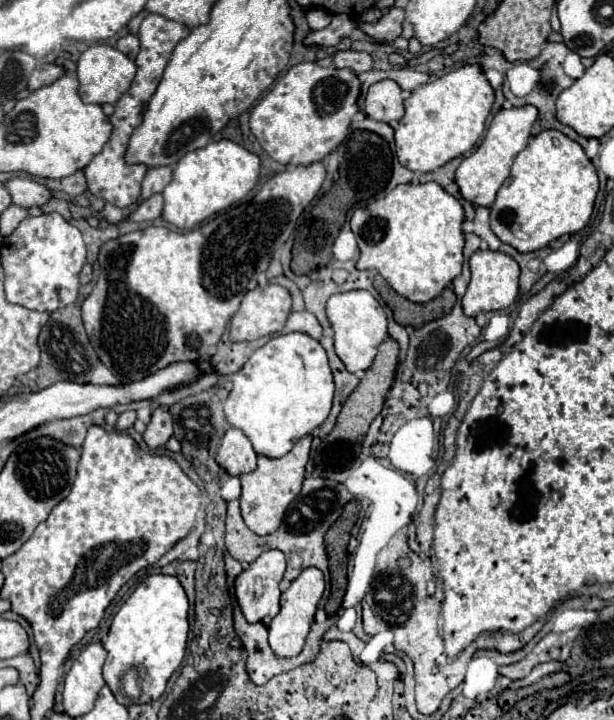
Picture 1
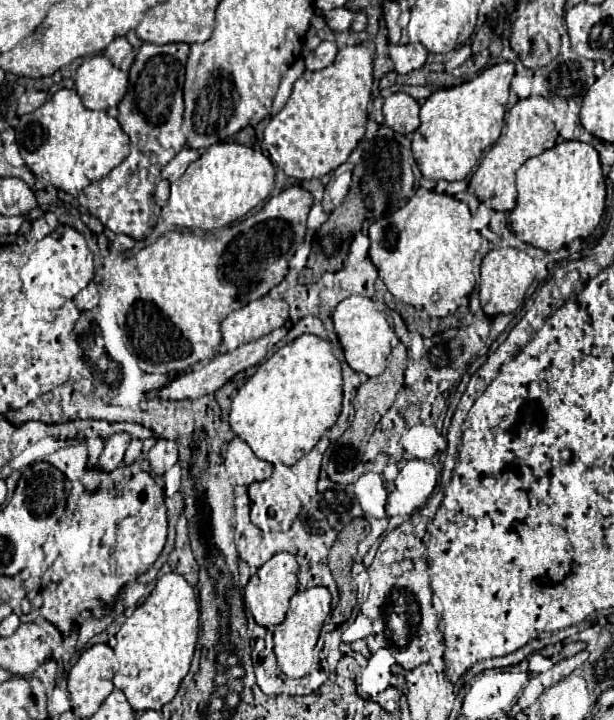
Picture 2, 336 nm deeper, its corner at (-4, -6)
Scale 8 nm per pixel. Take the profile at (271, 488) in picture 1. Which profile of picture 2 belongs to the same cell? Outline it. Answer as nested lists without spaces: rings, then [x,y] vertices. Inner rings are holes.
[[[312,450],[308,452],[300,462],[292,464],[292,466],[284,466],[284,464],[276,464],[274,466],[274,474],[268,480],[262,482],[254,482],[248,486],[248,498],[252,504],[252,522],[264,530],[288,530],[290,522],[296,520],[300,508],[310,502],[310,498],[316,496],[316,484],[318,484],[318,476],[320,476],[320,460],[322,454],[320,450]]]

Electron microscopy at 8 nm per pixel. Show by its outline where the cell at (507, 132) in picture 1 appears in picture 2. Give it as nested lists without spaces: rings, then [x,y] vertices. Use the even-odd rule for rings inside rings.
[[[530,96],[524,100],[518,100],[512,110],[506,124],[506,132],[500,136],[500,140],[484,152],[476,172],[472,174],[470,186],[474,188],[476,196],[492,210],[498,212],[510,212],[516,206],[516,186],[514,186],[514,174],[516,170],[532,156],[542,154],[544,150],[552,148],[560,138],[560,128],[564,126],[564,114],[544,96]]]

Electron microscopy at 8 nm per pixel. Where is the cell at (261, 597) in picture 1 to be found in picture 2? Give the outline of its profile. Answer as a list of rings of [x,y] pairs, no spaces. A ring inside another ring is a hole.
[[[280,552],[274,558],[270,558],[256,574],[250,576],[250,580],[244,588],[244,602],[246,602],[246,608],[250,610],[250,614],[254,616],[254,622],[258,626],[270,628],[270,626],[276,626],[284,620],[286,610],[288,610],[288,602],[296,592],[298,592],[296,558],[288,552]]]

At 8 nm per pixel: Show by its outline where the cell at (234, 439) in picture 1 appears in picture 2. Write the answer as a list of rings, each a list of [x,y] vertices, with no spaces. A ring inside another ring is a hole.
[[[234,438],[228,444],[226,456],[224,456],[224,468],[226,468],[226,474],[238,486],[250,486],[254,482],[260,482],[272,476],[272,464],[258,460],[250,450],[250,446],[240,438]]]

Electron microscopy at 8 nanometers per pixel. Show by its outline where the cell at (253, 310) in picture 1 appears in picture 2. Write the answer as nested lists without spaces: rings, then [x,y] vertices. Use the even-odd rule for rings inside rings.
[[[262,296],[232,314],[228,314],[220,324],[224,352],[232,352],[238,346],[252,342],[274,328],[284,326],[288,320],[288,304],[284,300],[272,300]]]

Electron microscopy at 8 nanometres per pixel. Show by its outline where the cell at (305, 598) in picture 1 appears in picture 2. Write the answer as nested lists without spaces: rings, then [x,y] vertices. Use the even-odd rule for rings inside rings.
[[[308,588],[300,590],[290,600],[290,610],[282,624],[274,630],[274,656],[278,660],[280,670],[290,678],[304,678],[316,668],[314,648],[318,642],[318,634],[322,624],[331,614],[331,594],[326,588]]]

